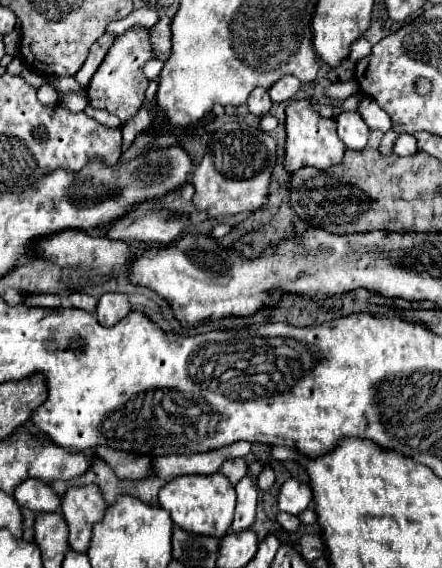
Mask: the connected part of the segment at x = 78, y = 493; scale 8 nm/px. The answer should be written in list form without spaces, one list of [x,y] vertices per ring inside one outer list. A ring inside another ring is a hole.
[[[87,484],[87,486],[71,486],[61,498],[61,512],[67,520],[69,526],[69,546],[75,552],[87,552],[89,540],[91,540],[91,528],[95,522],[103,520],[107,510],[107,502],[103,504],[103,494],[97,484]]]

